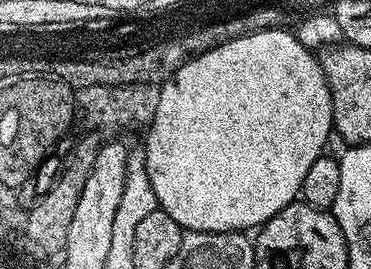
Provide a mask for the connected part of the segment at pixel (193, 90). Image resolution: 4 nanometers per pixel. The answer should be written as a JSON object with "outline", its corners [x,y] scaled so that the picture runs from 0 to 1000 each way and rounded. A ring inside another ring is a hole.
{"outline":[[[779,108],[677,123],[671,134],[612,152],[609,164],[509,216],[434,312],[431,335],[426,401],[418,405],[412,442],[396,461],[402,506],[385,535],[396,658],[407,658],[407,703],[418,703],[426,773],[461,803],[499,859],[668,862],[671,844],[701,848],[704,833],[741,807],[752,777],[763,777],[809,729],[817,658],[827,658],[827,628],[838,628],[838,613],[871,572],[879,558],[876,528],[884,524],[887,502],[900,498],[898,379],[863,216],[836,178],[819,175]]]}

